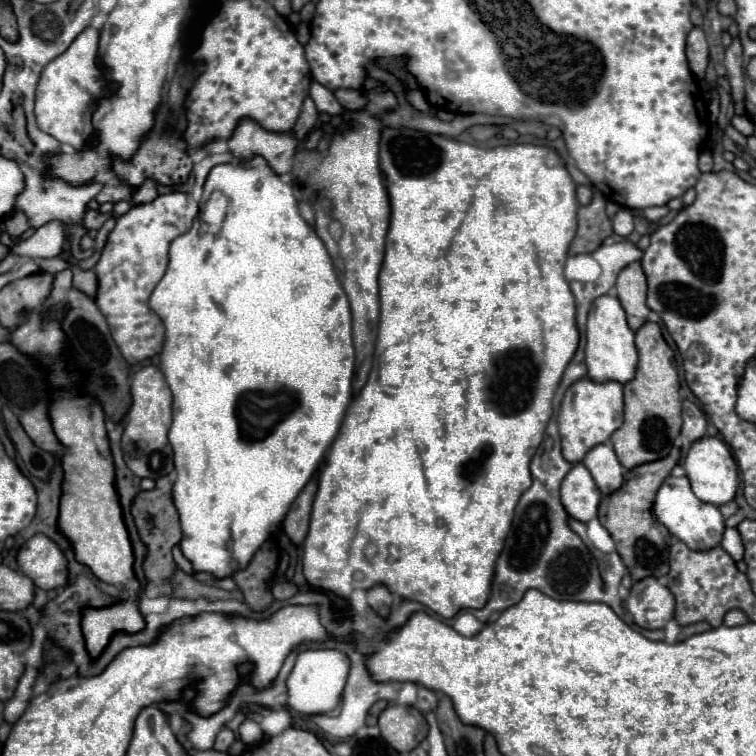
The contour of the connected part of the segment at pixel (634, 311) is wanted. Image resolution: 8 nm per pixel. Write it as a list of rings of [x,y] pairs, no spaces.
[[[633,262],[627,268],[623,268],[619,272],[615,288],[617,288],[617,298],[627,314],[629,328],[637,332],[647,322],[647,318],[651,314],[651,310],[645,304],[647,280],[645,280],[641,264]]]

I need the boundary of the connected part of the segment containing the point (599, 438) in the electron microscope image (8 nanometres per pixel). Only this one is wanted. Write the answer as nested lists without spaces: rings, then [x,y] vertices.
[[[591,378],[577,380],[577,384],[569,386],[557,416],[563,458],[571,464],[579,464],[585,454],[597,446],[605,444],[611,434],[623,424],[623,386],[619,382],[593,382]]]

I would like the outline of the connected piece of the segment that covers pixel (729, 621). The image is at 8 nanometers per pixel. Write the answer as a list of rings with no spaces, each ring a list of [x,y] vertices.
[[[737,609],[729,611],[725,615],[723,621],[723,623],[729,627],[745,624],[747,622],[748,622],[748,617],[744,614],[744,612]]]

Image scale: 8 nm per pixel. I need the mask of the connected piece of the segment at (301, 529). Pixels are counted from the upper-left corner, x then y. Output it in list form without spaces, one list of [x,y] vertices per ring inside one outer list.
[[[319,470],[307,482],[307,486],[299,492],[299,496],[295,498],[295,502],[291,504],[291,510],[287,512],[287,516],[283,520],[285,534],[289,536],[289,540],[293,544],[301,544],[307,536],[309,520],[311,520],[311,506],[313,506],[313,498],[317,492],[317,478],[319,478]]]

